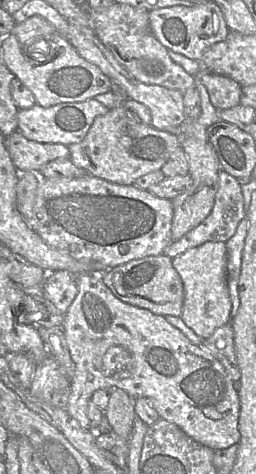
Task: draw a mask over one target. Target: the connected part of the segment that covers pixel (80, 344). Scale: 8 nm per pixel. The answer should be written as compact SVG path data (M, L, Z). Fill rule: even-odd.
M99 274L76 276L78 292L64 314L61 326L76 367L70 380L66 406L68 413L83 428L91 430L87 416L88 403L96 390L113 386L123 389L134 399L146 398L162 419L174 423L193 440L214 451L239 443L239 395L222 364L203 346L191 343L164 316L121 301L104 284Z

